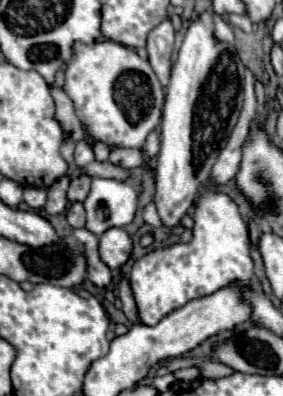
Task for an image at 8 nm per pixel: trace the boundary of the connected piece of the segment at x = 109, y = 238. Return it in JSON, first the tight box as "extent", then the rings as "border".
{"extent":[99,228,131,268],"border":[[[109,228],[99,236],[99,256],[111,268],[123,266],[131,256],[131,238],[123,228]]]}

